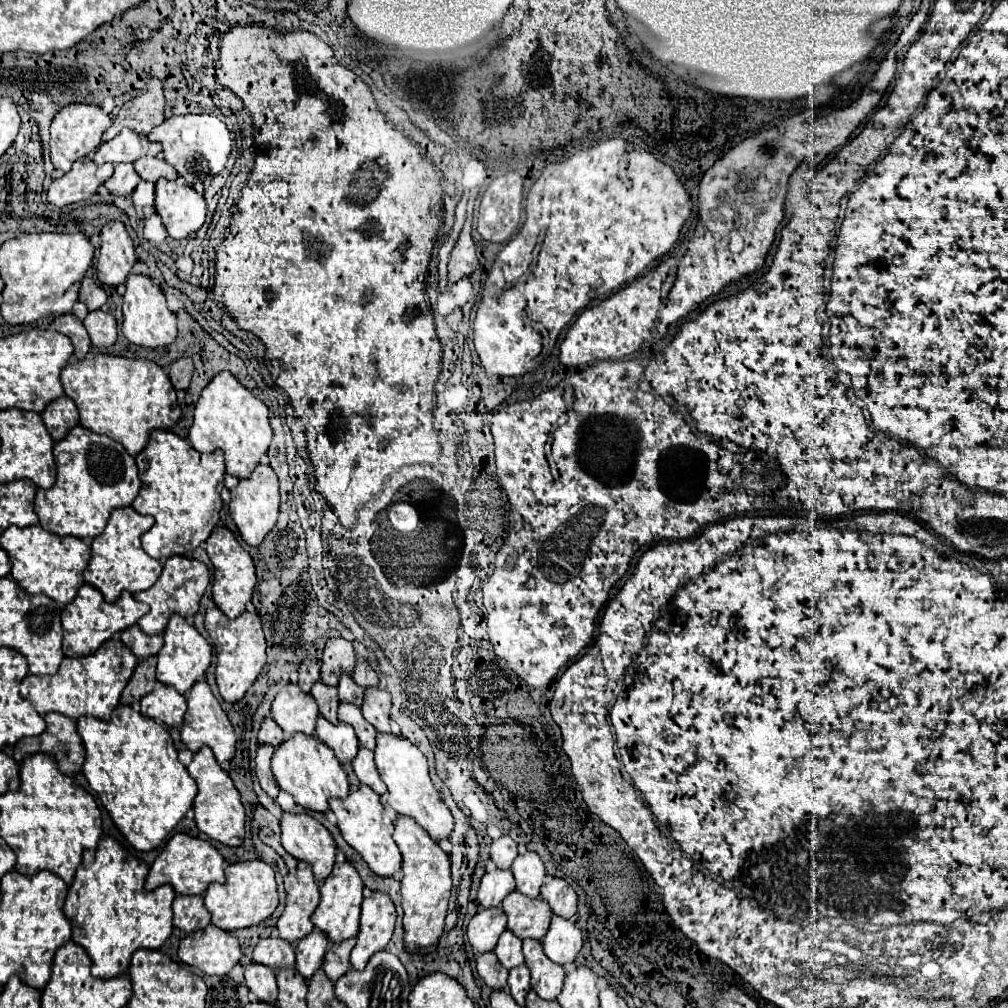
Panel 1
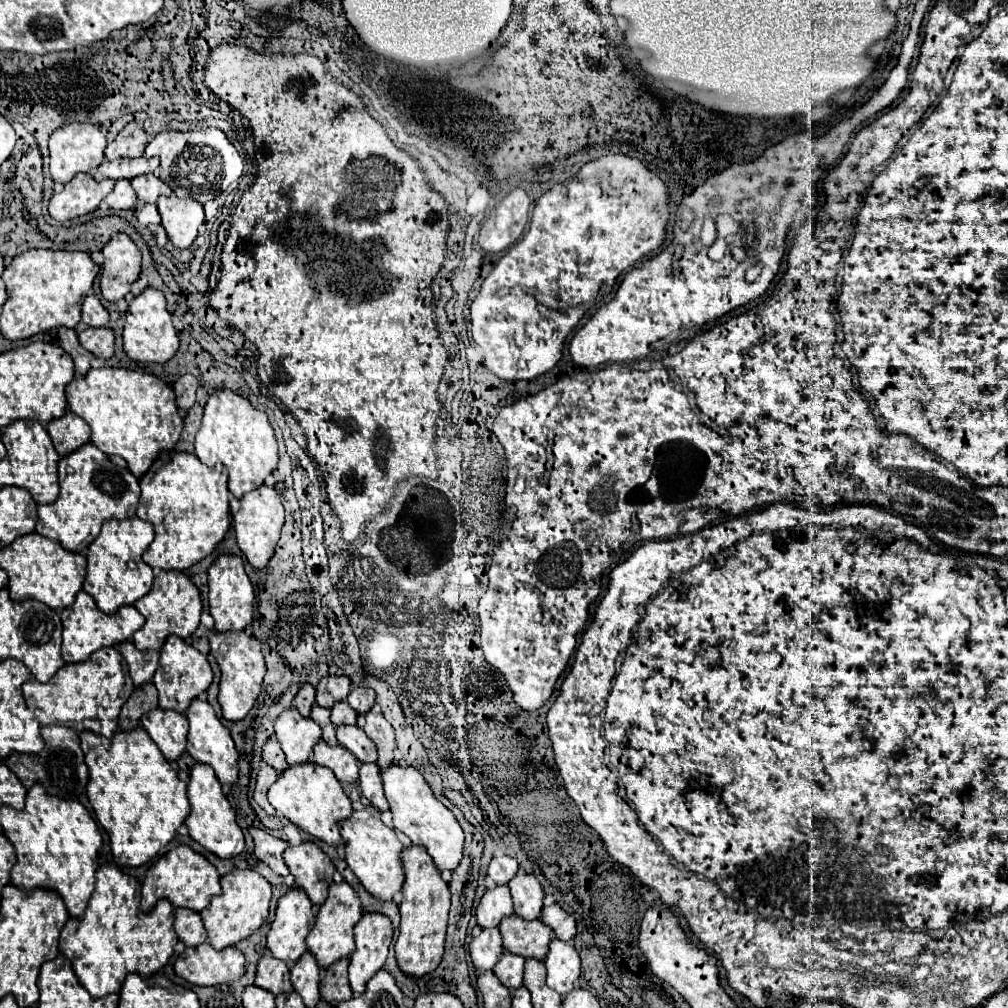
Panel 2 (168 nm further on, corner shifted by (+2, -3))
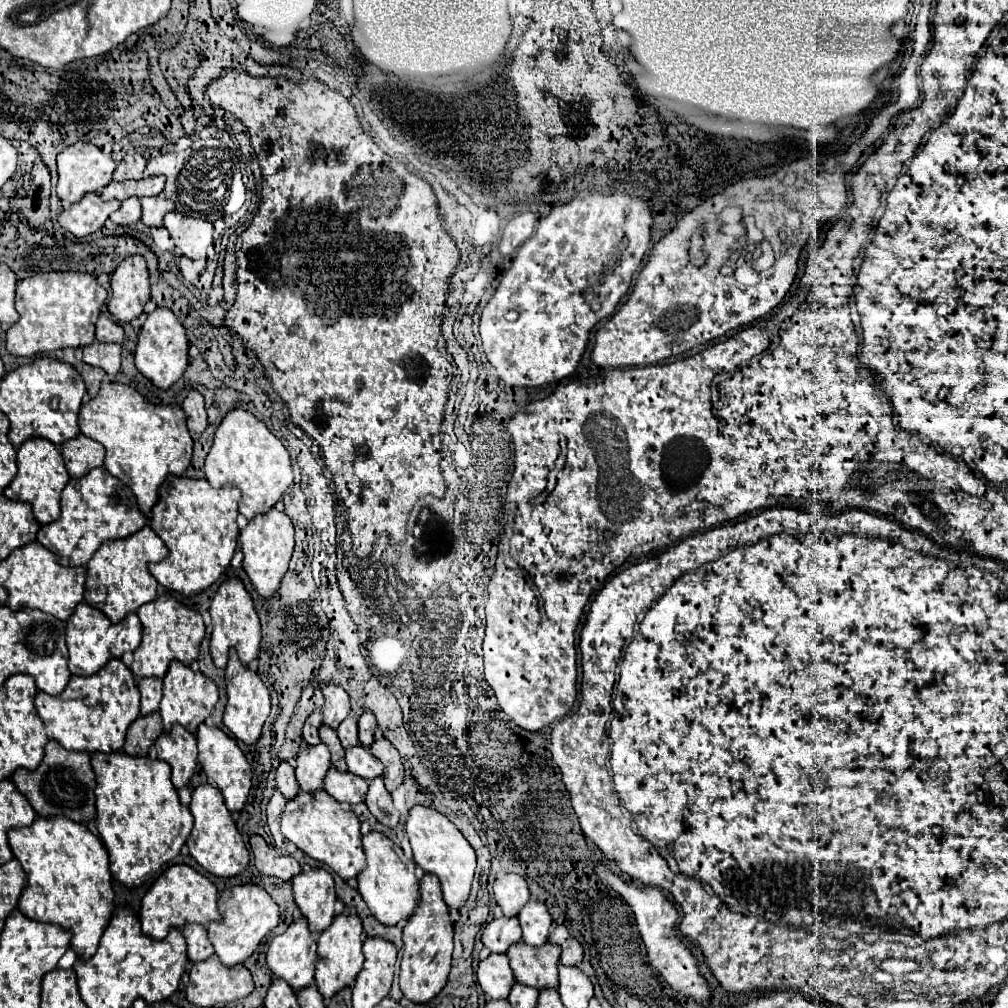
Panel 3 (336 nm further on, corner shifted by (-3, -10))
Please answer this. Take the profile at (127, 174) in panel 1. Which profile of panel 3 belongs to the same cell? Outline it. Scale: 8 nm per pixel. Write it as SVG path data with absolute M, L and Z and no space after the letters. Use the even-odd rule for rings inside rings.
M136 198L122 202L120 210L118 210L118 212L114 212L114 214L110 216L110 220L112 220L112 222L116 222L116 224L120 224L120 226L136 224L136 222L140 220L140 202L138 202Z

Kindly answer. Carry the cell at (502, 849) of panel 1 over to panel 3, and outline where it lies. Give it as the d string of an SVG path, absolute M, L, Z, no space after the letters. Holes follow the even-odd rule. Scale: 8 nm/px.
M504 874L494 882L494 898L502 908L504 916L518 916L522 904L530 900L526 880L518 874Z

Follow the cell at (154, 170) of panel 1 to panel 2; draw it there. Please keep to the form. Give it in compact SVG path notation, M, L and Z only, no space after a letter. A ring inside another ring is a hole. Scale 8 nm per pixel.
M147 173L147 175L141 175L141 177L135 177L131 181L133 189L137 191L137 197L145 203L155 203L159 195L171 195L171 187L167 187L157 175L153 173Z

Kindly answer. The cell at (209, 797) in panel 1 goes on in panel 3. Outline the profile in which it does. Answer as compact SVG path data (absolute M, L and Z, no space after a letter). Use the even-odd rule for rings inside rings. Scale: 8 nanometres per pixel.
M202 784L192 792L190 812L194 816L194 828L186 842L190 856L210 874L218 878L232 878L238 876L248 866L248 850L242 842L240 832L236 830L236 824L232 822L232 816L224 804L224 798L216 786Z

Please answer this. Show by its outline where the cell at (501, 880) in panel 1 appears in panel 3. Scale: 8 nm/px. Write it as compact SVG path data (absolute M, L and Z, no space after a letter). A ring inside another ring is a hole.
M494 918L482 932L482 942L492 954L506 954L510 944L522 940L522 930L516 918Z

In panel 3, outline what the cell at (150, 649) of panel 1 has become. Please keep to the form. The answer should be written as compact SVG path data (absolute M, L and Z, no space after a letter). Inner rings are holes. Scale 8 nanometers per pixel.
M142 678L138 688L142 694L142 716L156 712L160 706L160 700L162 700L162 680Z

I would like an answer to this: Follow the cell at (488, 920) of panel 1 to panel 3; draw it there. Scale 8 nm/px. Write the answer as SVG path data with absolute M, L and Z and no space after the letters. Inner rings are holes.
M490 954L486 960L478 966L478 984L492 1000L506 1000L510 994L510 988L514 986L514 974L508 966L506 954Z

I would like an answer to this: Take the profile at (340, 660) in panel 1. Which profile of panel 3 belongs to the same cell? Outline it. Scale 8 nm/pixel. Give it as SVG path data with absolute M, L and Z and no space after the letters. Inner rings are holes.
M334 684L322 686L322 694L326 698L326 704L322 710L322 722L330 728L338 728L342 724L342 720L350 714L348 694L344 692L344 688L334 686Z

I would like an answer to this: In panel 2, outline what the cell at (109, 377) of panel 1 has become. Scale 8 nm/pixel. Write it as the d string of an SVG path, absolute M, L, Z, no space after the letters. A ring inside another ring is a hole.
M119 367L89 369L85 377L77 377L65 387L65 395L69 409L91 427L93 445L107 455L123 457L137 477L151 467L161 451L175 447L183 429L173 389L155 375Z

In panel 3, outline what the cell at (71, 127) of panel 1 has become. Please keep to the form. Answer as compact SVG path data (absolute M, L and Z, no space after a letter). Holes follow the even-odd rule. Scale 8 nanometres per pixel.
M76 142L58 154L58 198L74 204L88 192L100 194L112 182L114 170L116 164L100 148Z

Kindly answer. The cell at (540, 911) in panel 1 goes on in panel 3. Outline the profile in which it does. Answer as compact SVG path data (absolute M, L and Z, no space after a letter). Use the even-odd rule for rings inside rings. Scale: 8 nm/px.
M518 942L510 946L508 958L516 982L532 986L536 990L558 988L560 950L556 944L548 942L540 948L534 948L524 942Z

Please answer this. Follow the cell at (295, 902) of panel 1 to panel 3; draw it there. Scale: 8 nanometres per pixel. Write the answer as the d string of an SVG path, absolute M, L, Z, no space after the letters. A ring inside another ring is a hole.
M298 918L284 934L276 936L266 952L270 972L288 982L292 990L302 990L314 982L314 962L316 940L304 918Z

